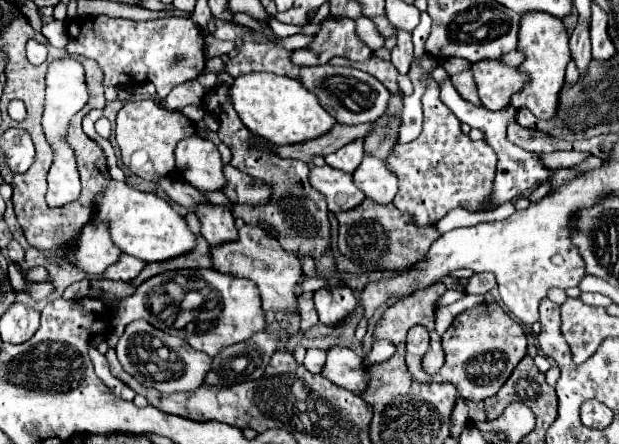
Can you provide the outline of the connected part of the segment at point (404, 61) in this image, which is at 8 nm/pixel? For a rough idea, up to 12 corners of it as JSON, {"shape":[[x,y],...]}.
{"shape":[[397,31],[391,63],[401,75],[409,71],[413,43],[409,31]]}

